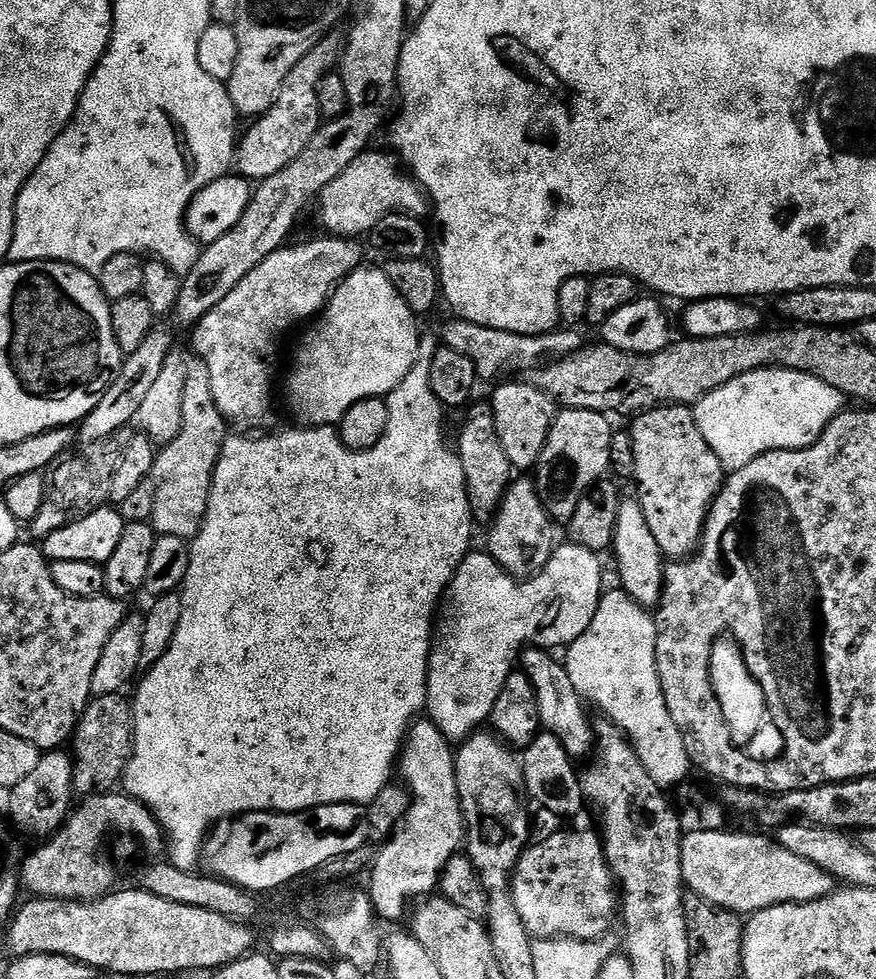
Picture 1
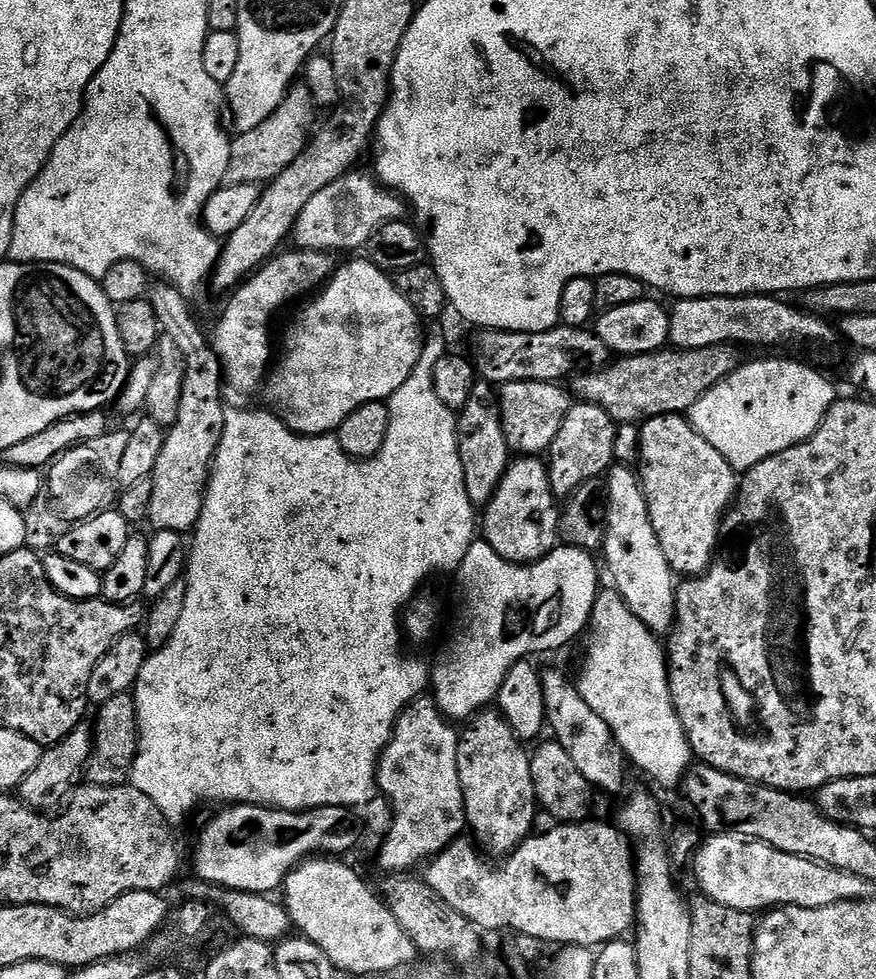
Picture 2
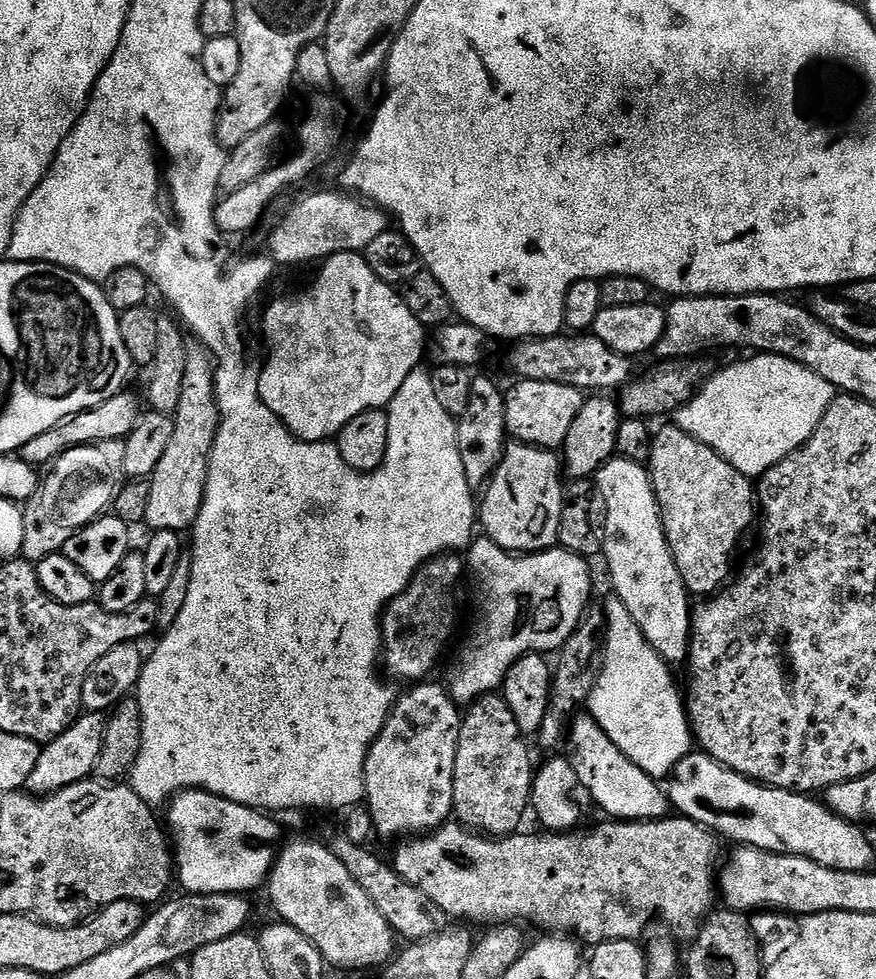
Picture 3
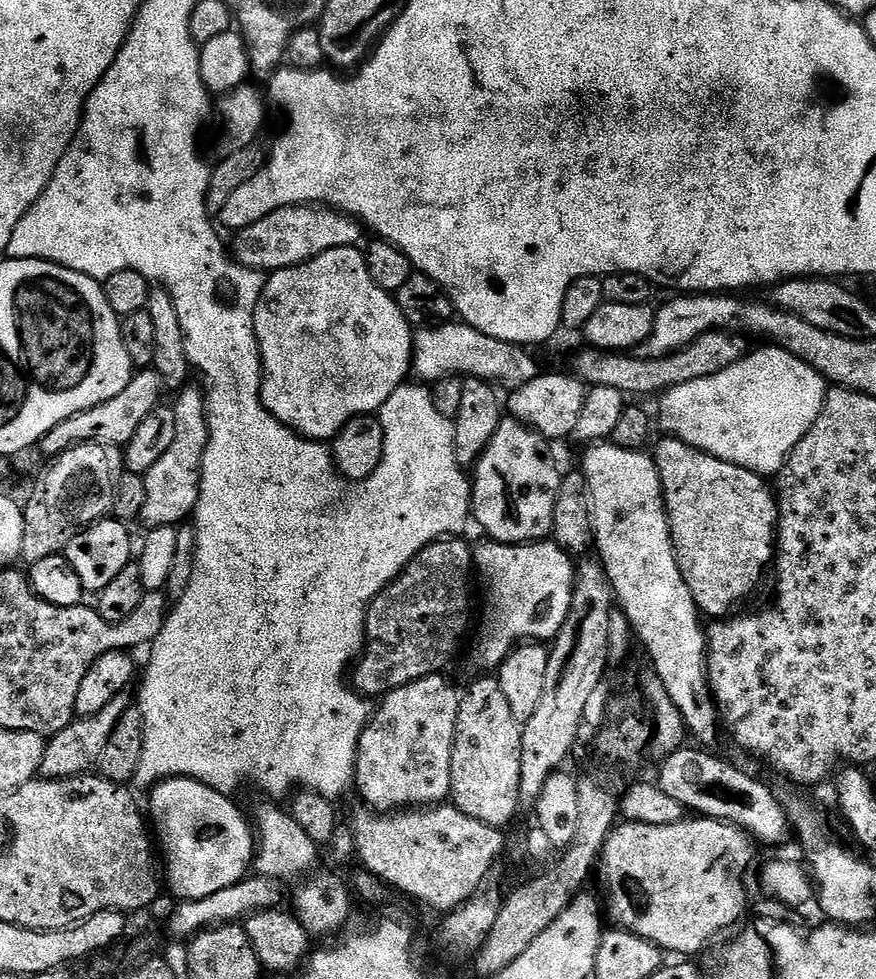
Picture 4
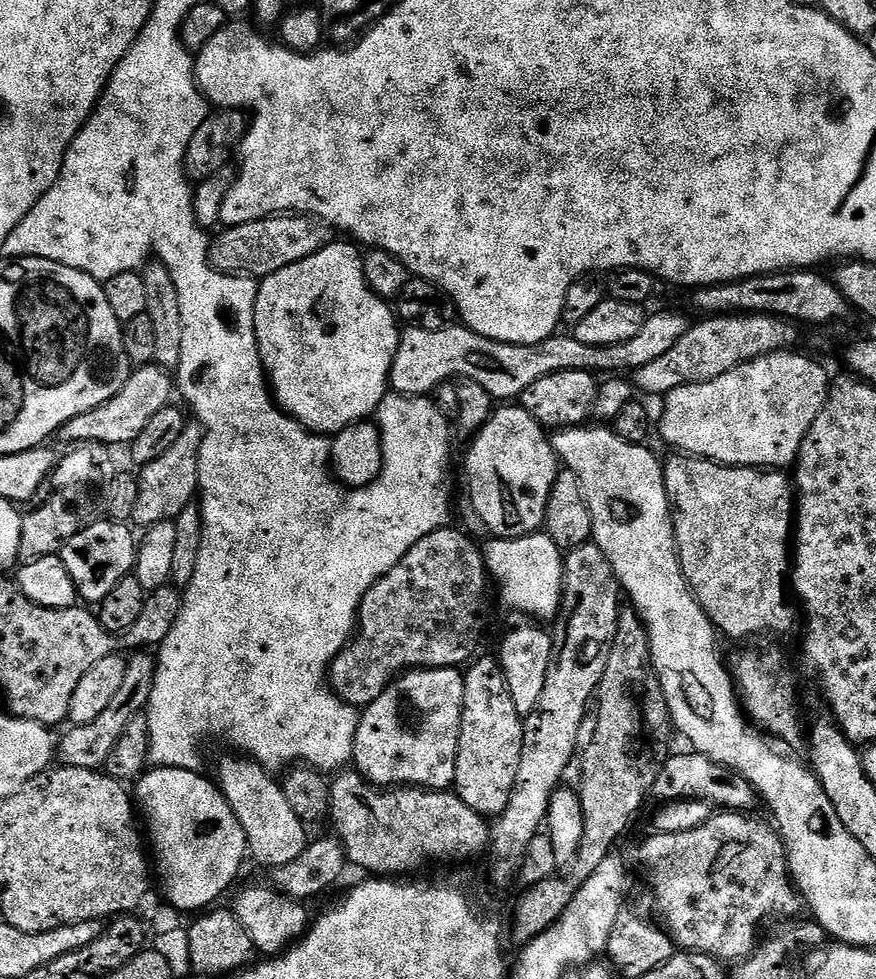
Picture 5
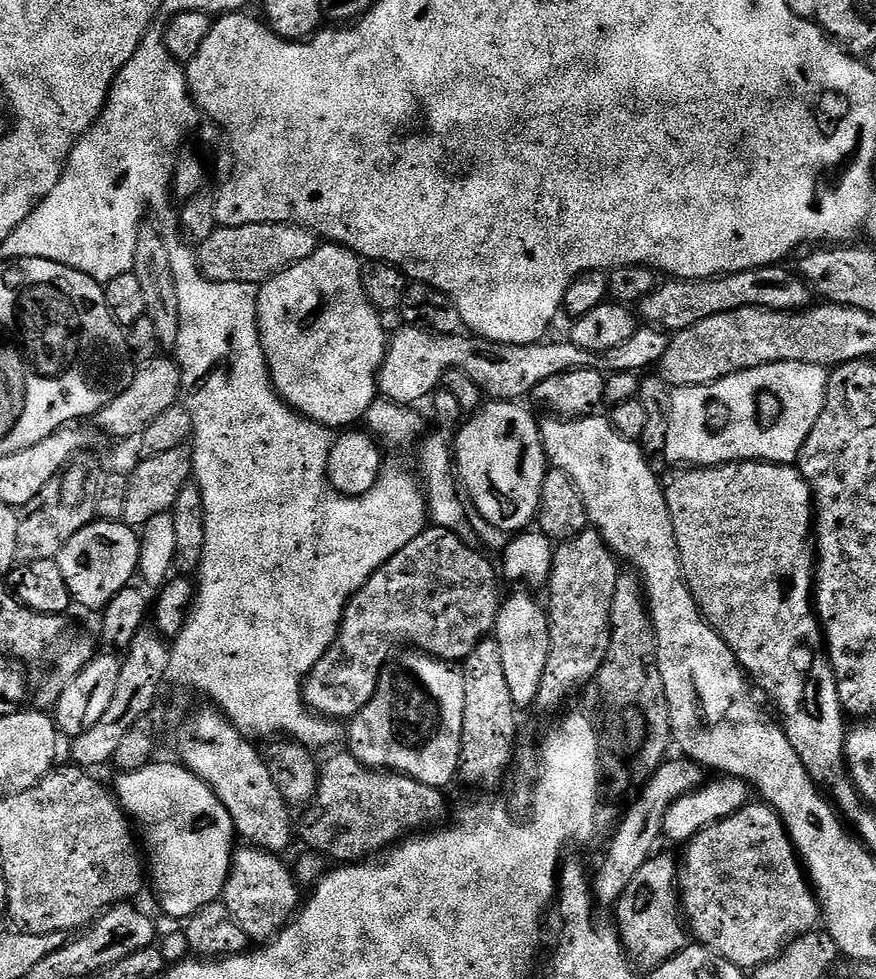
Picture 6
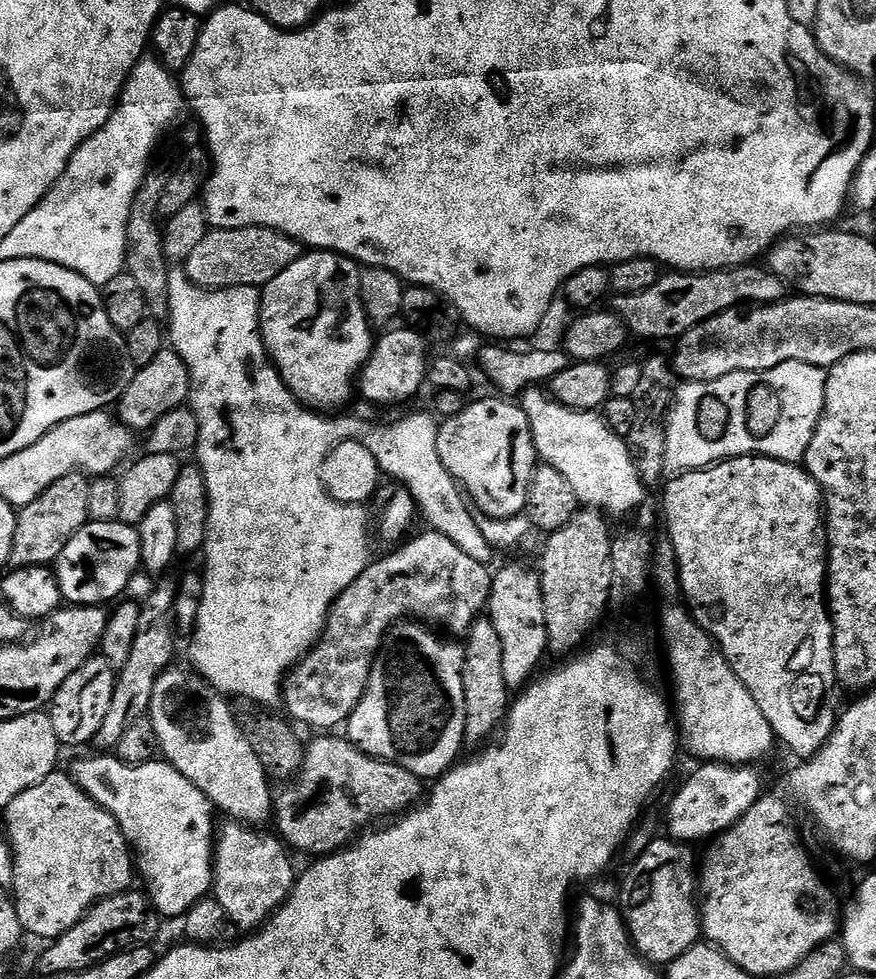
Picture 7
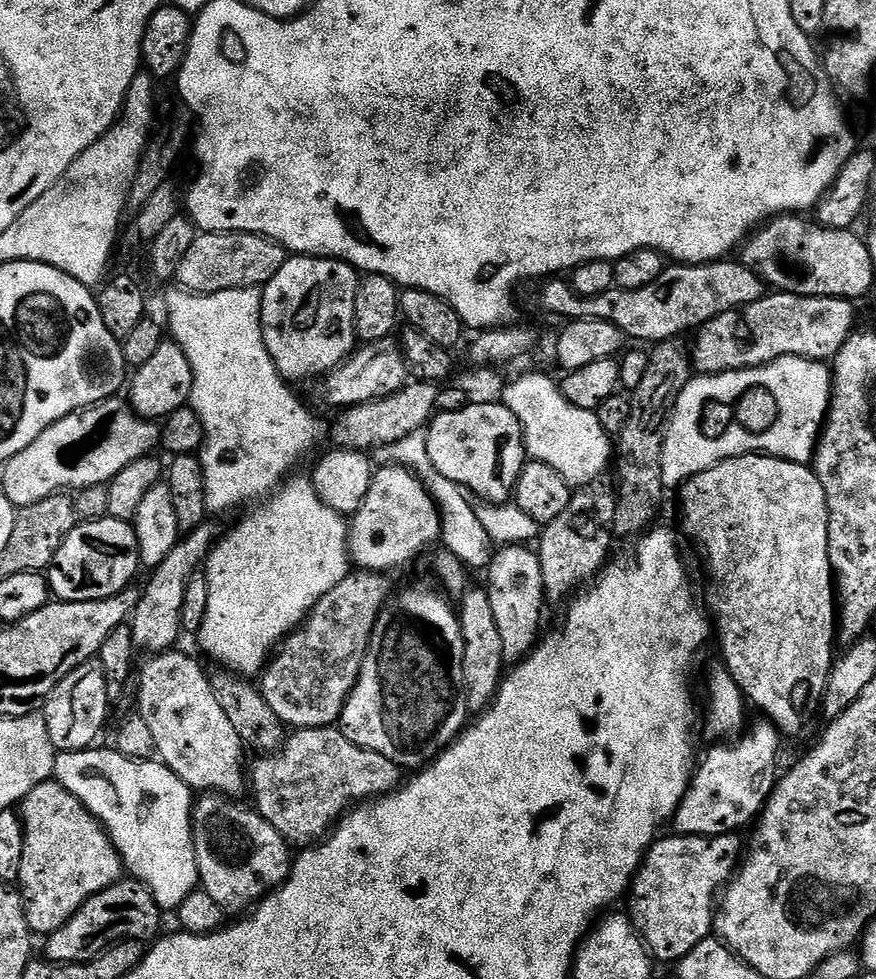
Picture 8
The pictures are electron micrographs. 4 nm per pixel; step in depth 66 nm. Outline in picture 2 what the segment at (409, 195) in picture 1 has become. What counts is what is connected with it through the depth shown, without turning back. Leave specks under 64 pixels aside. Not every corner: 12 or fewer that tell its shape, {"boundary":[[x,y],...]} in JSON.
{"boundary":[[347,172],[306,202],[291,243],[363,249],[408,201],[375,175]]}

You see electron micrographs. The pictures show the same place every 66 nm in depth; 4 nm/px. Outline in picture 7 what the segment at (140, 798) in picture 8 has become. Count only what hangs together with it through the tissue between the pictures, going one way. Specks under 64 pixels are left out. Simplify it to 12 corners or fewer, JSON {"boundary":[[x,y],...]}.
{"boundary":[[173,764],[70,768],[161,917],[212,891],[212,803]]}

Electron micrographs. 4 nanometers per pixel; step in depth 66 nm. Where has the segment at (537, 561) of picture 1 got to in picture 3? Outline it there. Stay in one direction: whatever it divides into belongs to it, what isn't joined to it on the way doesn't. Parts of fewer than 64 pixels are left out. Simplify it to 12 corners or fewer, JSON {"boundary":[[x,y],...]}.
{"boundary":[[509,443],[478,500],[483,535],[513,554],[557,547],[555,451]]}

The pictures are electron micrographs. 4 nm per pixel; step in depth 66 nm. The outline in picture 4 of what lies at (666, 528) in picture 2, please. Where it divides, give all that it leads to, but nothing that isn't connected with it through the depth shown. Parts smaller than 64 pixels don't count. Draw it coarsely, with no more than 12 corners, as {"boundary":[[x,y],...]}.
{"boundary":[[681,440],[654,459],[680,573],[727,618],[773,563],[775,491]]}

